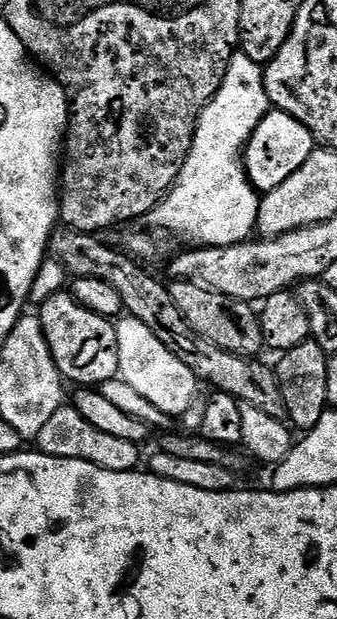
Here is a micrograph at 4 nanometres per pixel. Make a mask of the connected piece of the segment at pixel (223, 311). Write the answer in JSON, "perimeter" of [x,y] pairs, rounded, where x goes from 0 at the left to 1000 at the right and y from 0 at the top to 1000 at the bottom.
{"perimeter":[[[516,454],[501,462],[510,489],[534,496],[552,509],[570,535],[582,535],[617,554],[641,554],[665,567],[715,577],[769,575],[780,569],[789,549],[777,540],[777,522],[751,491],[703,486],[638,467],[614,467],[579,454]]]}

